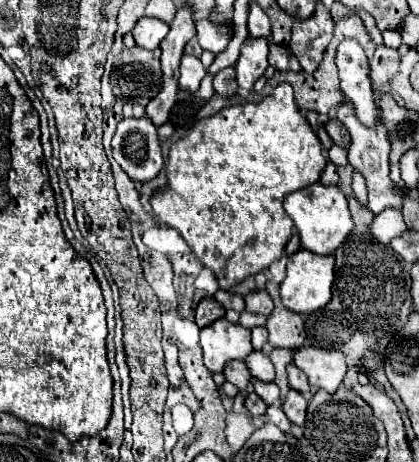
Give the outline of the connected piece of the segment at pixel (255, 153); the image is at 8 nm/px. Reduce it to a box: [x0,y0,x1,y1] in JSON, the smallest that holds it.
[151,83,327,289]

